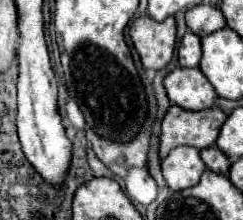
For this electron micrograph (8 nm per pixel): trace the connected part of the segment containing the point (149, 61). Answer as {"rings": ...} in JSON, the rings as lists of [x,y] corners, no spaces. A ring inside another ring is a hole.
{"rings":[[[141,16],[131,22],[129,36],[145,70],[161,70],[173,58],[175,48],[175,18],[153,22]]]}

